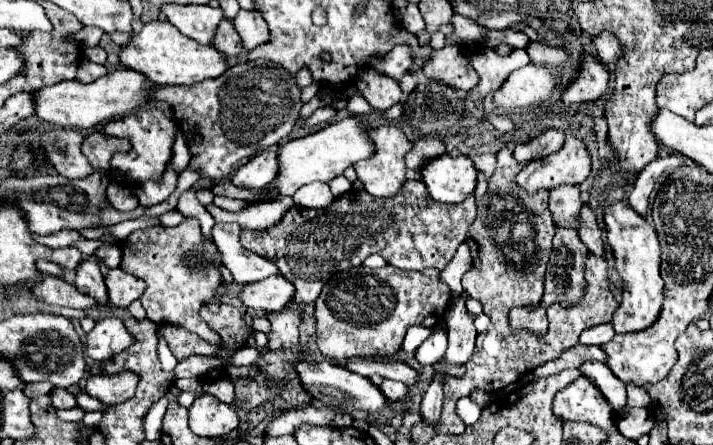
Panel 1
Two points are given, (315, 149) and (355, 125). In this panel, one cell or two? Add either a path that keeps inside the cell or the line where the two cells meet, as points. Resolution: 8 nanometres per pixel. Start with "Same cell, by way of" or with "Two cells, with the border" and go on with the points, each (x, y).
Same cell, by way of (342, 147)

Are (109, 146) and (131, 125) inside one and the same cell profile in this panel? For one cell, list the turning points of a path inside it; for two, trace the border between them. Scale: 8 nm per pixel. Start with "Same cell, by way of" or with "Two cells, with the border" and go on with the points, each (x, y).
Two cells, with the border (101, 128), (110, 136), (125, 138), (131, 142), (129, 152), (114, 154), (110, 162), (112, 172)

